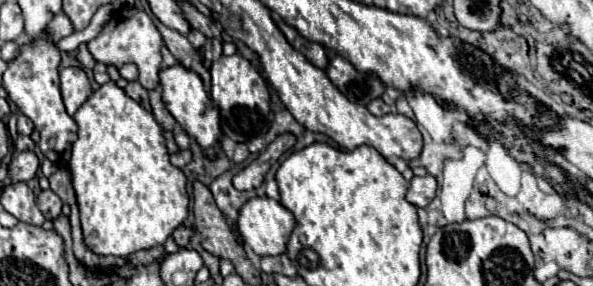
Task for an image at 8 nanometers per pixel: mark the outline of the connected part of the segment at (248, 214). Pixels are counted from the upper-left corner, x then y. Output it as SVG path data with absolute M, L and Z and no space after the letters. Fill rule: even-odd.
M255 197L239 211L237 227L245 243L259 257L275 257L285 253L295 219L279 201Z

